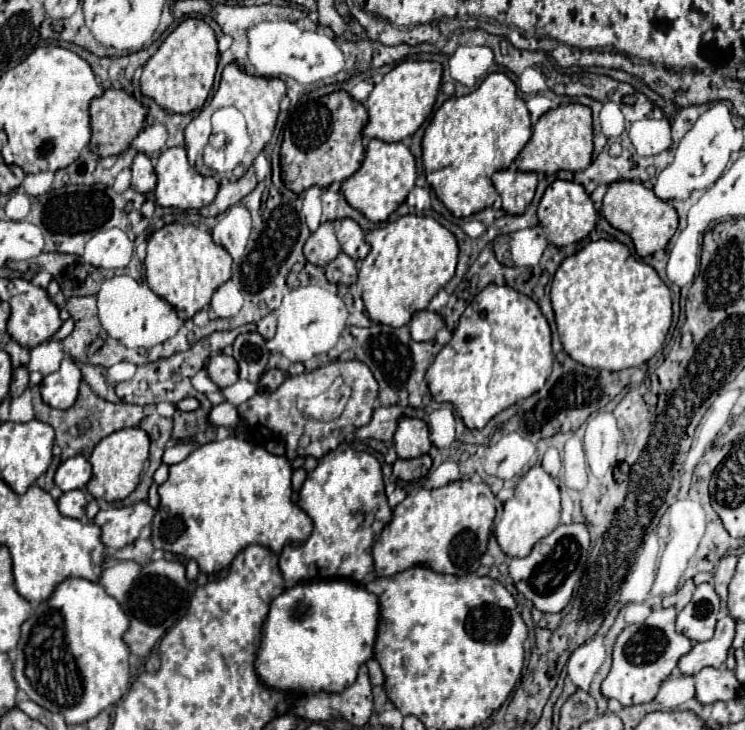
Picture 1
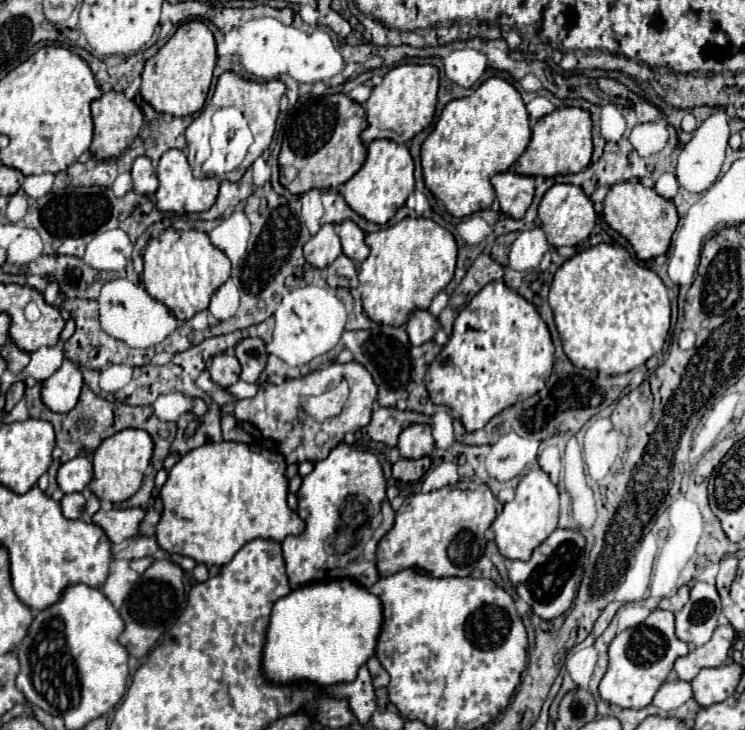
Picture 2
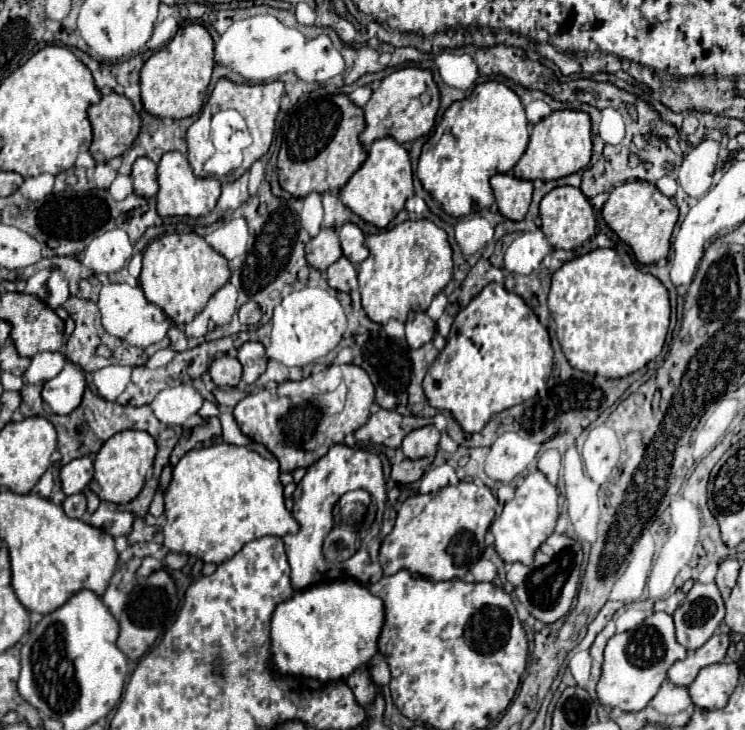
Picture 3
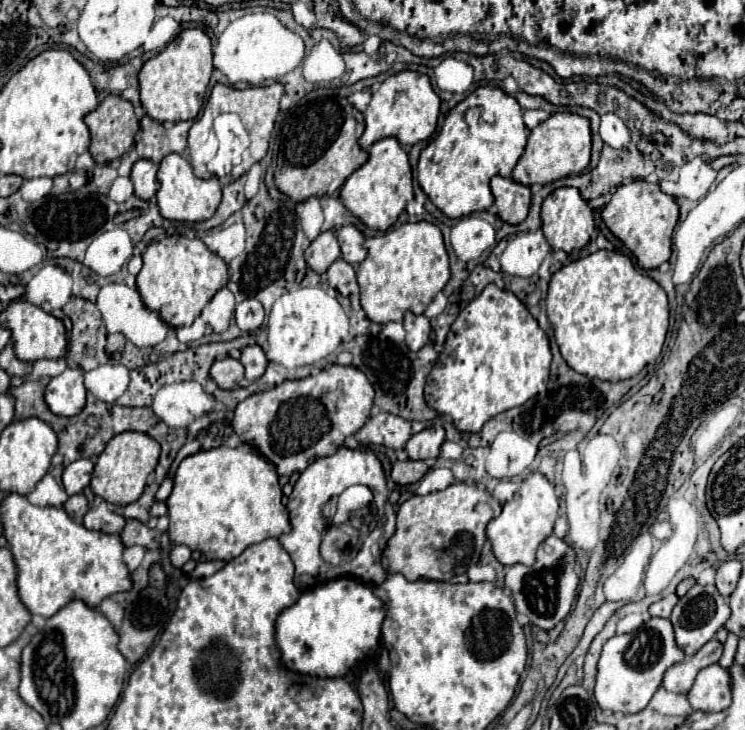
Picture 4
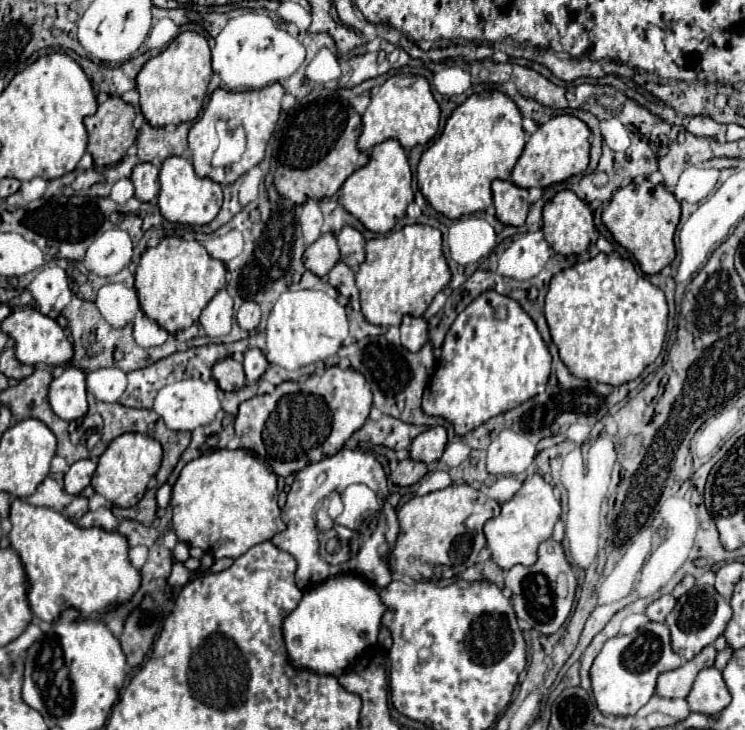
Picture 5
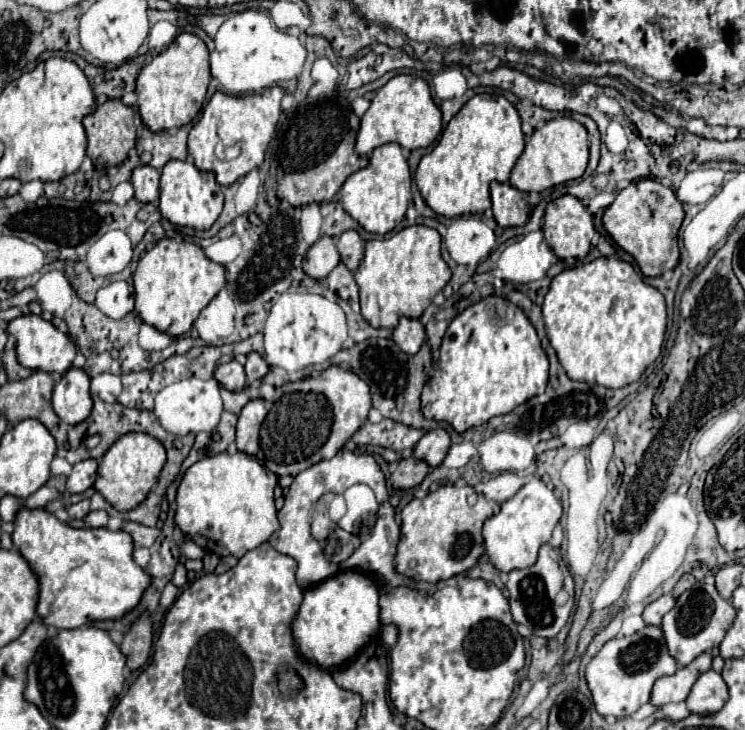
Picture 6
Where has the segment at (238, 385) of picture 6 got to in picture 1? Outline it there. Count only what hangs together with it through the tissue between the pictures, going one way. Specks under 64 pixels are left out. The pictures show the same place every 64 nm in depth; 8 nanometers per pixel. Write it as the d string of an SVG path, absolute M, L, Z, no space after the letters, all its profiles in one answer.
M226 354L212 356L206 370L218 388L226 388L238 380L238 364L232 356Z

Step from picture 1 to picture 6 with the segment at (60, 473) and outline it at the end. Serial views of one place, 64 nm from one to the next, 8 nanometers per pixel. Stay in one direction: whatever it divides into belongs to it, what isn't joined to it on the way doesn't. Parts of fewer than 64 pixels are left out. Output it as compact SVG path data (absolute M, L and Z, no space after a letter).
M92 458L74 464L74 468L66 480L66 492L80 494L80 492L88 490L96 480L96 468L98 468L98 462Z

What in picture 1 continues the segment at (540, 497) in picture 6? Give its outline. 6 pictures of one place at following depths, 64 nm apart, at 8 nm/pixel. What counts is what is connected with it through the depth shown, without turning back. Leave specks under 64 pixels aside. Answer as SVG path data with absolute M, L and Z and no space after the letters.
M534 464L514 488L514 496L504 504L502 518L494 528L494 536L508 556L528 556L536 540L542 540L560 524L560 490L548 472L540 464Z

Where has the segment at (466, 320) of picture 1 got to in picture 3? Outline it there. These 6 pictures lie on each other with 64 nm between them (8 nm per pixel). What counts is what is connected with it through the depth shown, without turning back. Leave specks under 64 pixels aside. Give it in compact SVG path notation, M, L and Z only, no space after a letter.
M490 282L454 318L446 346L434 360L432 368L428 370L428 376L424 378L424 392L428 404L438 410L452 412L452 416L456 418L464 432L468 434L480 432L494 414L516 404L522 404L524 400L532 398L538 390L546 387L548 376L552 372L552 358L554 350L550 344L548 330L540 324L534 310L518 294L508 292L498 282Z

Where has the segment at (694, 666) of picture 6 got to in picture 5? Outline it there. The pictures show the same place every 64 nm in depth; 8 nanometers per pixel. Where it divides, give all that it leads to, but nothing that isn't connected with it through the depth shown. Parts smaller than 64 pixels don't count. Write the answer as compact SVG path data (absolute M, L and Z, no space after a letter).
M710 644L700 654L696 654L692 660L688 660L684 666L660 674L658 686L656 686L656 694L668 696L668 698L686 698L690 688L692 688L692 684L694 684L696 674L702 668L714 666L716 654L718 654L718 650Z

